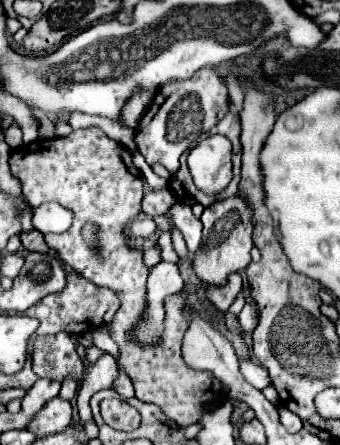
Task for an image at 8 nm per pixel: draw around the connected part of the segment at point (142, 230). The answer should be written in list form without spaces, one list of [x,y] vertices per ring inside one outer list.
[[[152,218],[130,222],[130,232],[132,232],[134,236],[138,236],[138,238],[148,238],[148,236],[152,236],[156,230],[158,230],[158,226],[154,224]]]

